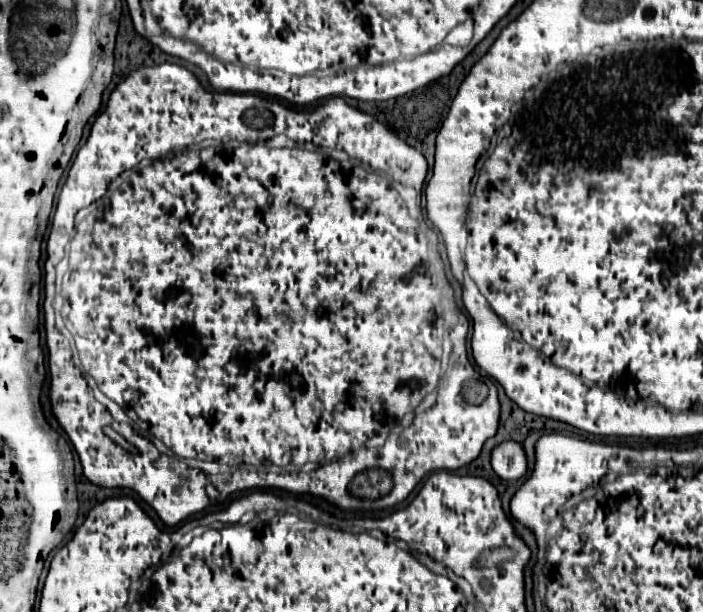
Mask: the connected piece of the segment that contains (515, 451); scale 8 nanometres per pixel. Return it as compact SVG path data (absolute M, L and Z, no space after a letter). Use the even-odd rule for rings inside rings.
M505 441L493 449L491 465L493 465L493 471L501 479L517 481L527 471L527 457L525 457L525 451L519 443Z

